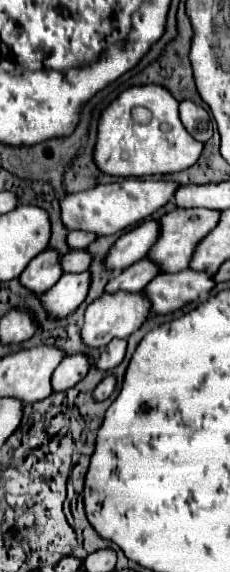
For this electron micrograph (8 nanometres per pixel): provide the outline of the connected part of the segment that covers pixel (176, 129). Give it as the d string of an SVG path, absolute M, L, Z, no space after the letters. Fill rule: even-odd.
M159 84L131 86L123 90L99 116L97 122L97 142L93 150L93 160L103 174L109 176L153 176L153 174L173 174L193 166L201 156L203 144L197 142L183 128L179 120L179 102L173 94ZM143 106L151 110L151 120L139 124L131 118L131 110Z

